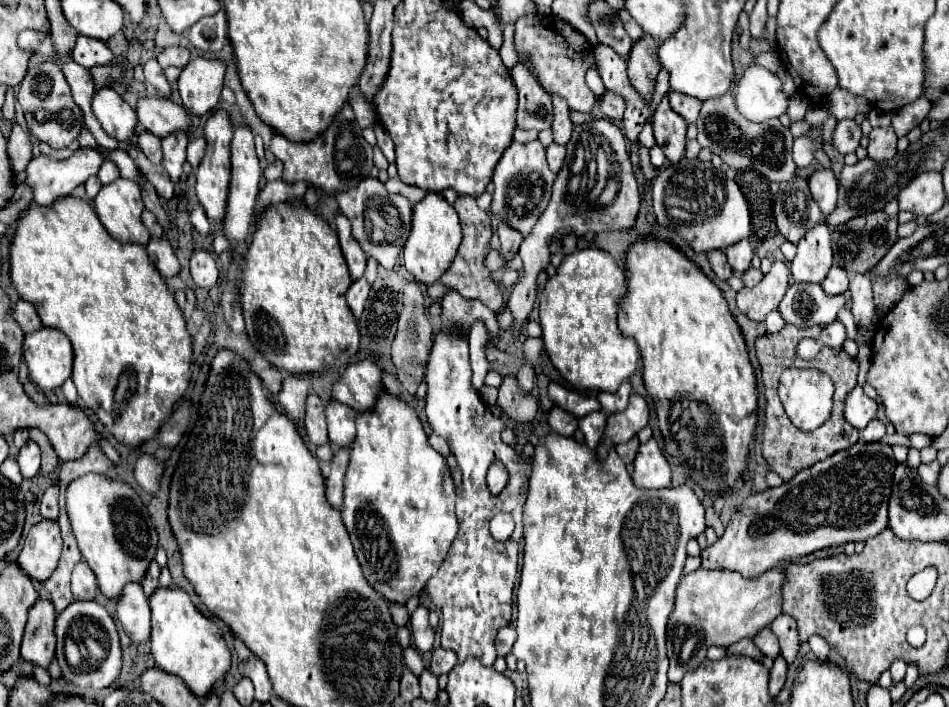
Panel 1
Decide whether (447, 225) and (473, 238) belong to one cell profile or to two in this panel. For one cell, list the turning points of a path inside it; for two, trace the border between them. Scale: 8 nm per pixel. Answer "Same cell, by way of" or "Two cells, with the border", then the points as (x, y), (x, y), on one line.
Two cells, with the border (440, 281), (442, 274), (446, 272), (448, 266), (451, 266), (453, 257), (456, 255), (463, 238), (458, 213), (453, 205)

